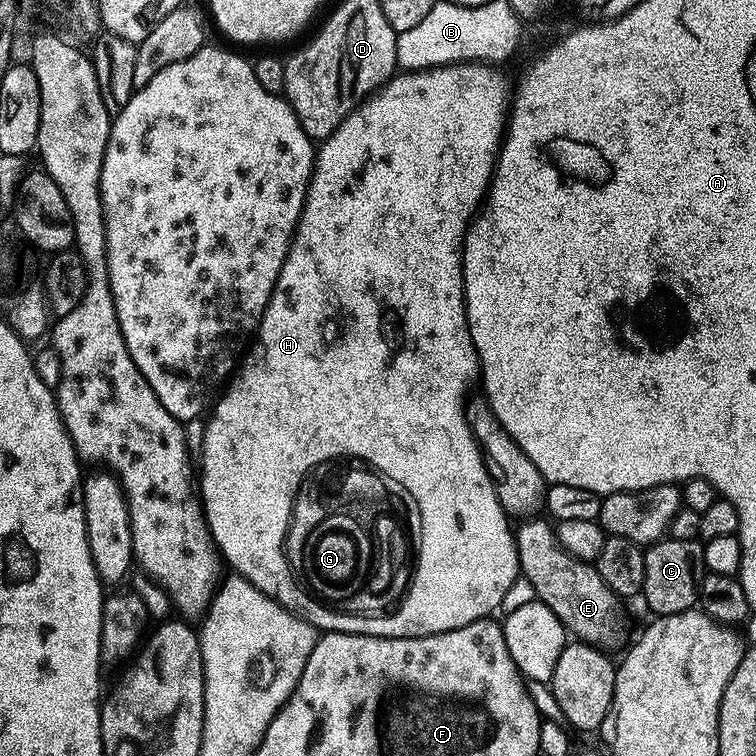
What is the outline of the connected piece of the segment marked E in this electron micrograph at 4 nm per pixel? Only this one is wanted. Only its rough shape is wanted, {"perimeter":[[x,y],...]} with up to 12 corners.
{"perimeter":[[553,525],[515,529],[520,575],[577,641],[624,640],[621,597]]}

